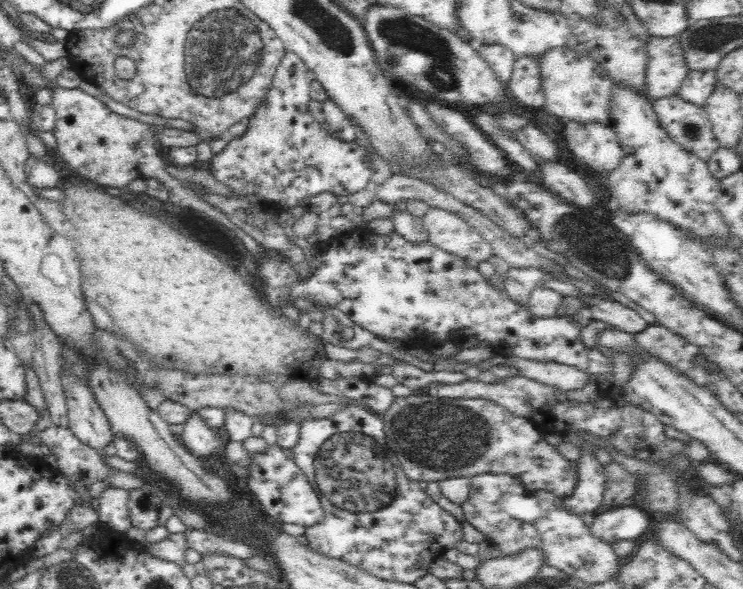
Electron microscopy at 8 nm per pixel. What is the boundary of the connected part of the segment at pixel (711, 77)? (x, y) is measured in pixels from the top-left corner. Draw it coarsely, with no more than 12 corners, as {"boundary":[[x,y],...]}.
{"boundary":[[689,70],[678,95],[705,106],[717,70]]}

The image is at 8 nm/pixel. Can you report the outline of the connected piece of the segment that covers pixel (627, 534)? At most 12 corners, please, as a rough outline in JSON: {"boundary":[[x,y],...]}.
{"boundary":[[632,506],[599,509],[586,530],[614,547],[645,538],[649,518]]}

